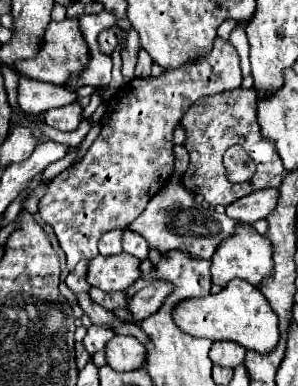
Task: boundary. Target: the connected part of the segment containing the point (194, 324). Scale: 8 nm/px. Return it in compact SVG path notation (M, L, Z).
M232 279L228 287L224 287L218 295L208 295L200 299L188 299L174 309L176 325L194 337L206 337L210 341L234 341L240 343L248 351L270 353L280 341L278 317L272 307L266 303L266 297L258 287L250 285L242 279Z

